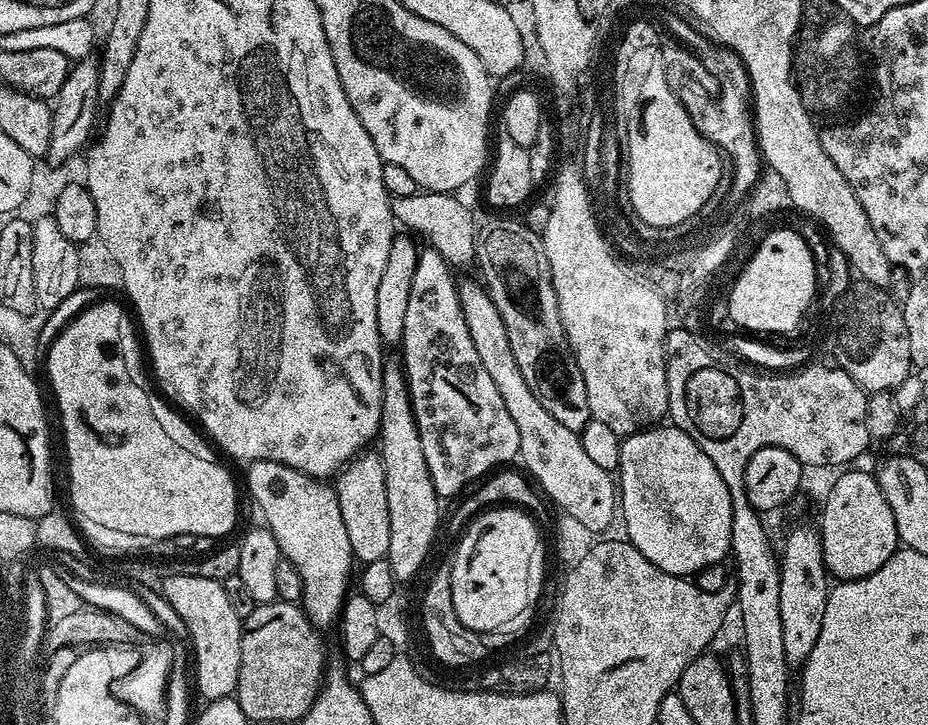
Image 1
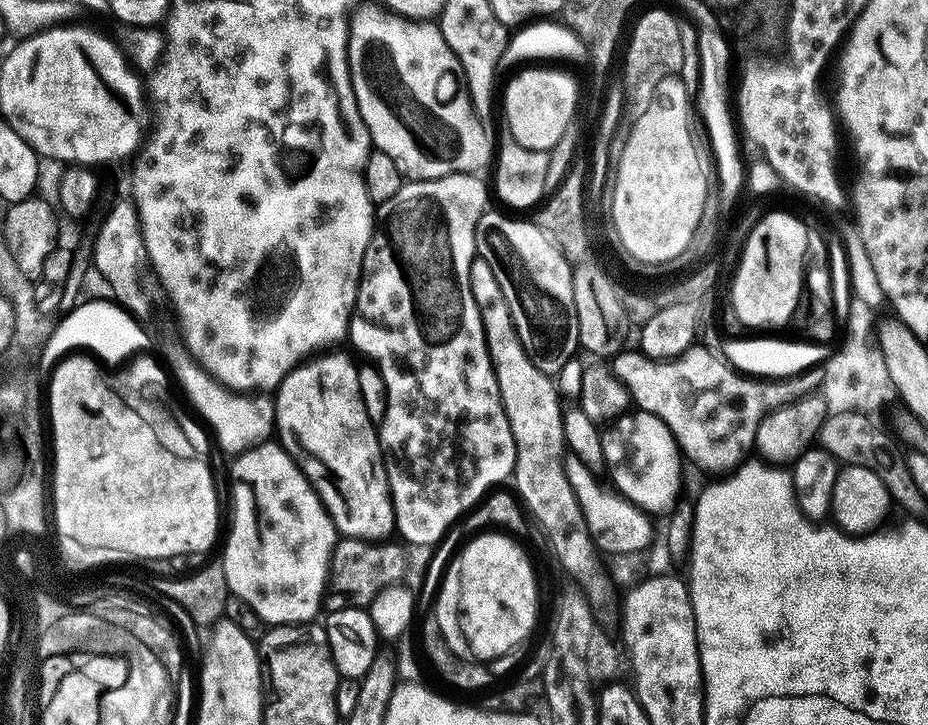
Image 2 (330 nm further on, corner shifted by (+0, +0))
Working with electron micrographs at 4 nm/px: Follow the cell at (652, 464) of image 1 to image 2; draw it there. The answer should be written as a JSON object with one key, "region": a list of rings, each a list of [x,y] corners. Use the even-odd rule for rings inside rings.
{"region":[[[639,410],[617,416],[603,429],[602,454],[607,475],[612,475],[611,483],[621,496],[649,514],[664,514],[672,508],[678,496],[682,456],[662,418]]]}

